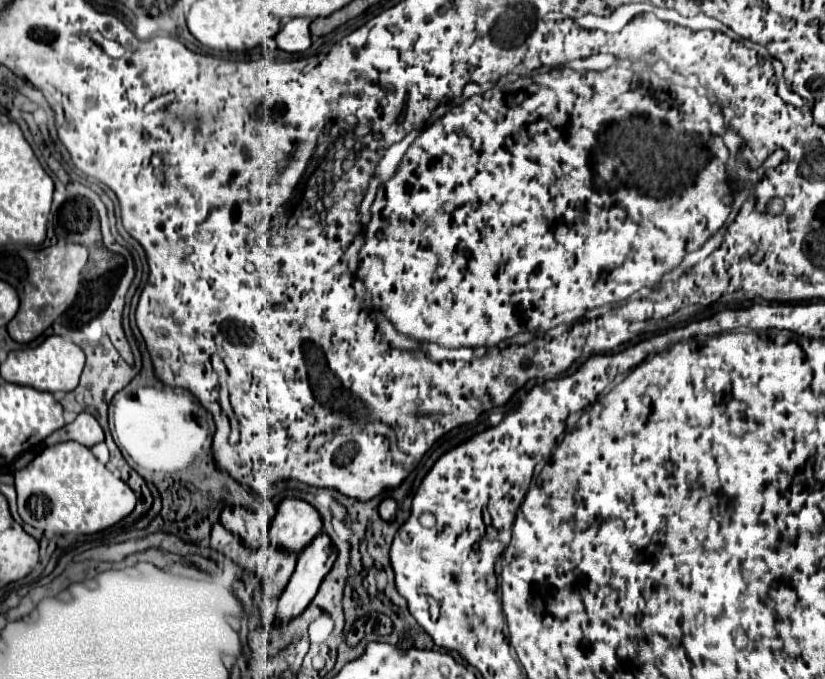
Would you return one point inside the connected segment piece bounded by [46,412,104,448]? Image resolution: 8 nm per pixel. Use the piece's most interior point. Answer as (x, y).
(85, 429)

